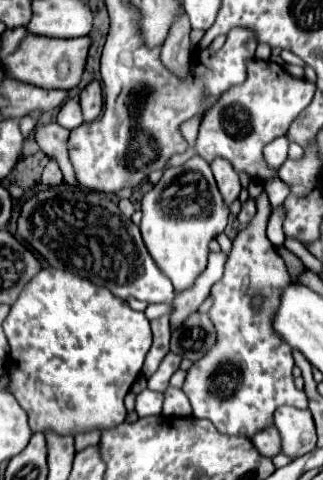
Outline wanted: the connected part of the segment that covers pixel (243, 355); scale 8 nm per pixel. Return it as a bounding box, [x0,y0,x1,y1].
[183,192,307,438]

